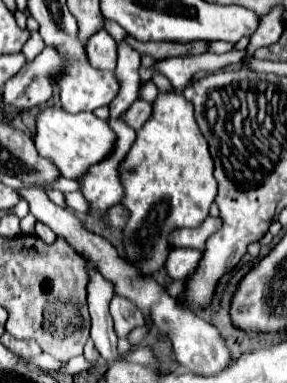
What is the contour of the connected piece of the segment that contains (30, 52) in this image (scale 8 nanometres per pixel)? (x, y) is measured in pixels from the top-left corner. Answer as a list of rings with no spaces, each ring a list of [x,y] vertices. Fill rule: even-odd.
[[[32,33],[30,35],[30,39],[24,43],[24,47],[22,47],[22,53],[26,55],[26,59],[28,61],[32,61],[40,51],[44,49],[44,43],[42,43],[42,37],[38,35],[38,33]]]

